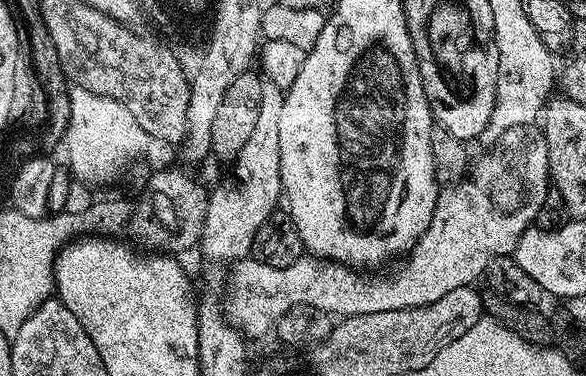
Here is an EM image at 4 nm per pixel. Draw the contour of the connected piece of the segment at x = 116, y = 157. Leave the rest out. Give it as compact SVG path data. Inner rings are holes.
M70 87L71 122L63 141L63 152L69 155L67 167L85 184L113 184L151 144L151 138L135 122L131 110L111 98L91 94L91 90Z

